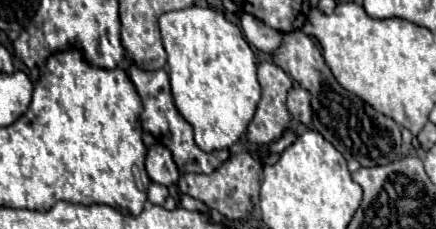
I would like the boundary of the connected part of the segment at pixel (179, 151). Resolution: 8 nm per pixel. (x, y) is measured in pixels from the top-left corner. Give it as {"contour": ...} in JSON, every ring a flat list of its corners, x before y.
{"contour":[[132,64,128,74,130,74,130,80,136,86,136,92,138,92,140,100,142,100,143,110,142,114,140,114,140,122,143,131,152,134,154,138,158,138,174,154,174,160,178,162,180,173,212,174,218,166,222,166,230,158,228,150,216,150,216,152,208,154,208,152,204,152,204,150,200,150,196,146,192,126,180,116,178,108,174,106,168,74,164,70,144,72,144,70,140,70,138,66]]}

